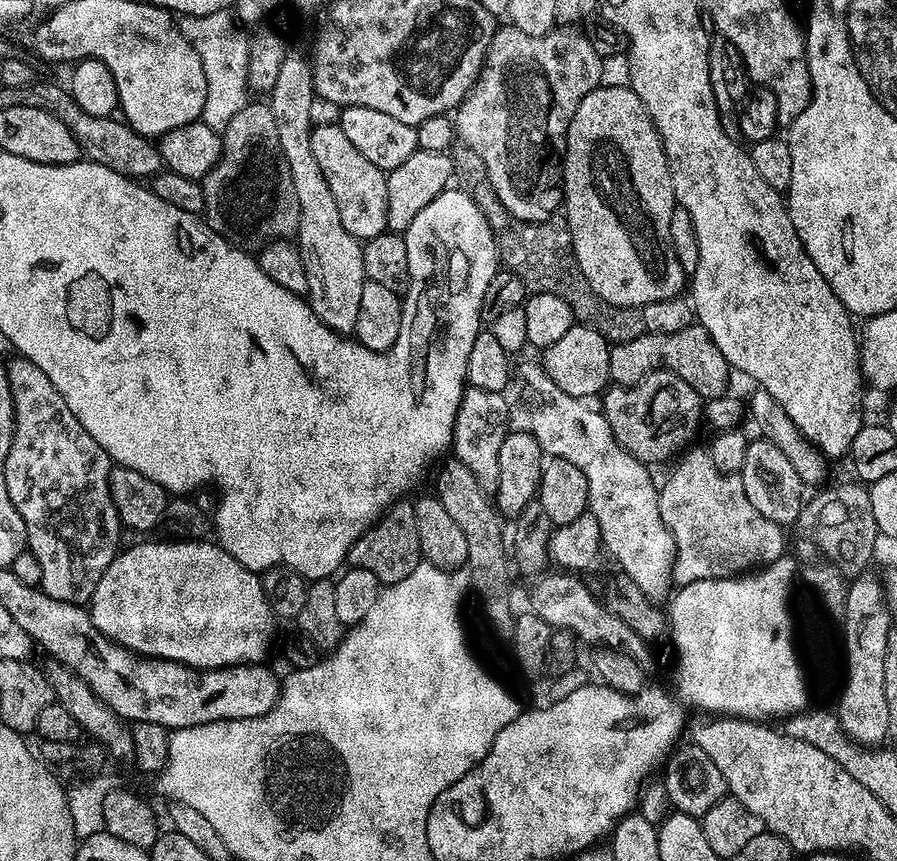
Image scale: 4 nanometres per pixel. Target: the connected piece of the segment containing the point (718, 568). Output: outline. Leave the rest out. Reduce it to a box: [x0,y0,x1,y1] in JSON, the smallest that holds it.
[659,447,785,585]

